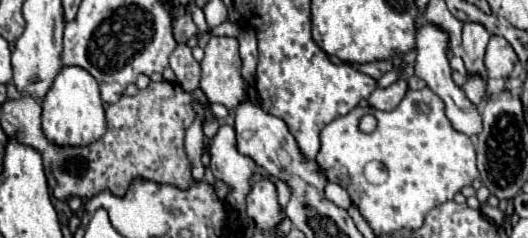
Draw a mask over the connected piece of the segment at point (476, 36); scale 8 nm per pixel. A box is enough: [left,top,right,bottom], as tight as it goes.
[463,21,491,77]

